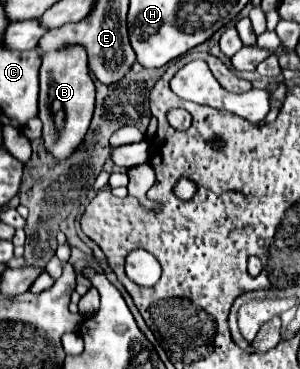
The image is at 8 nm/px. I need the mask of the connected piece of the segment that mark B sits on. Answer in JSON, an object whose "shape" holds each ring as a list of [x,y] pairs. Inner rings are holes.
{"shape":[[[85,50],[47,52],[41,64],[41,92],[39,92],[39,120],[43,122],[43,144],[55,160],[67,160],[83,144],[95,110],[95,84],[89,76]]]}

